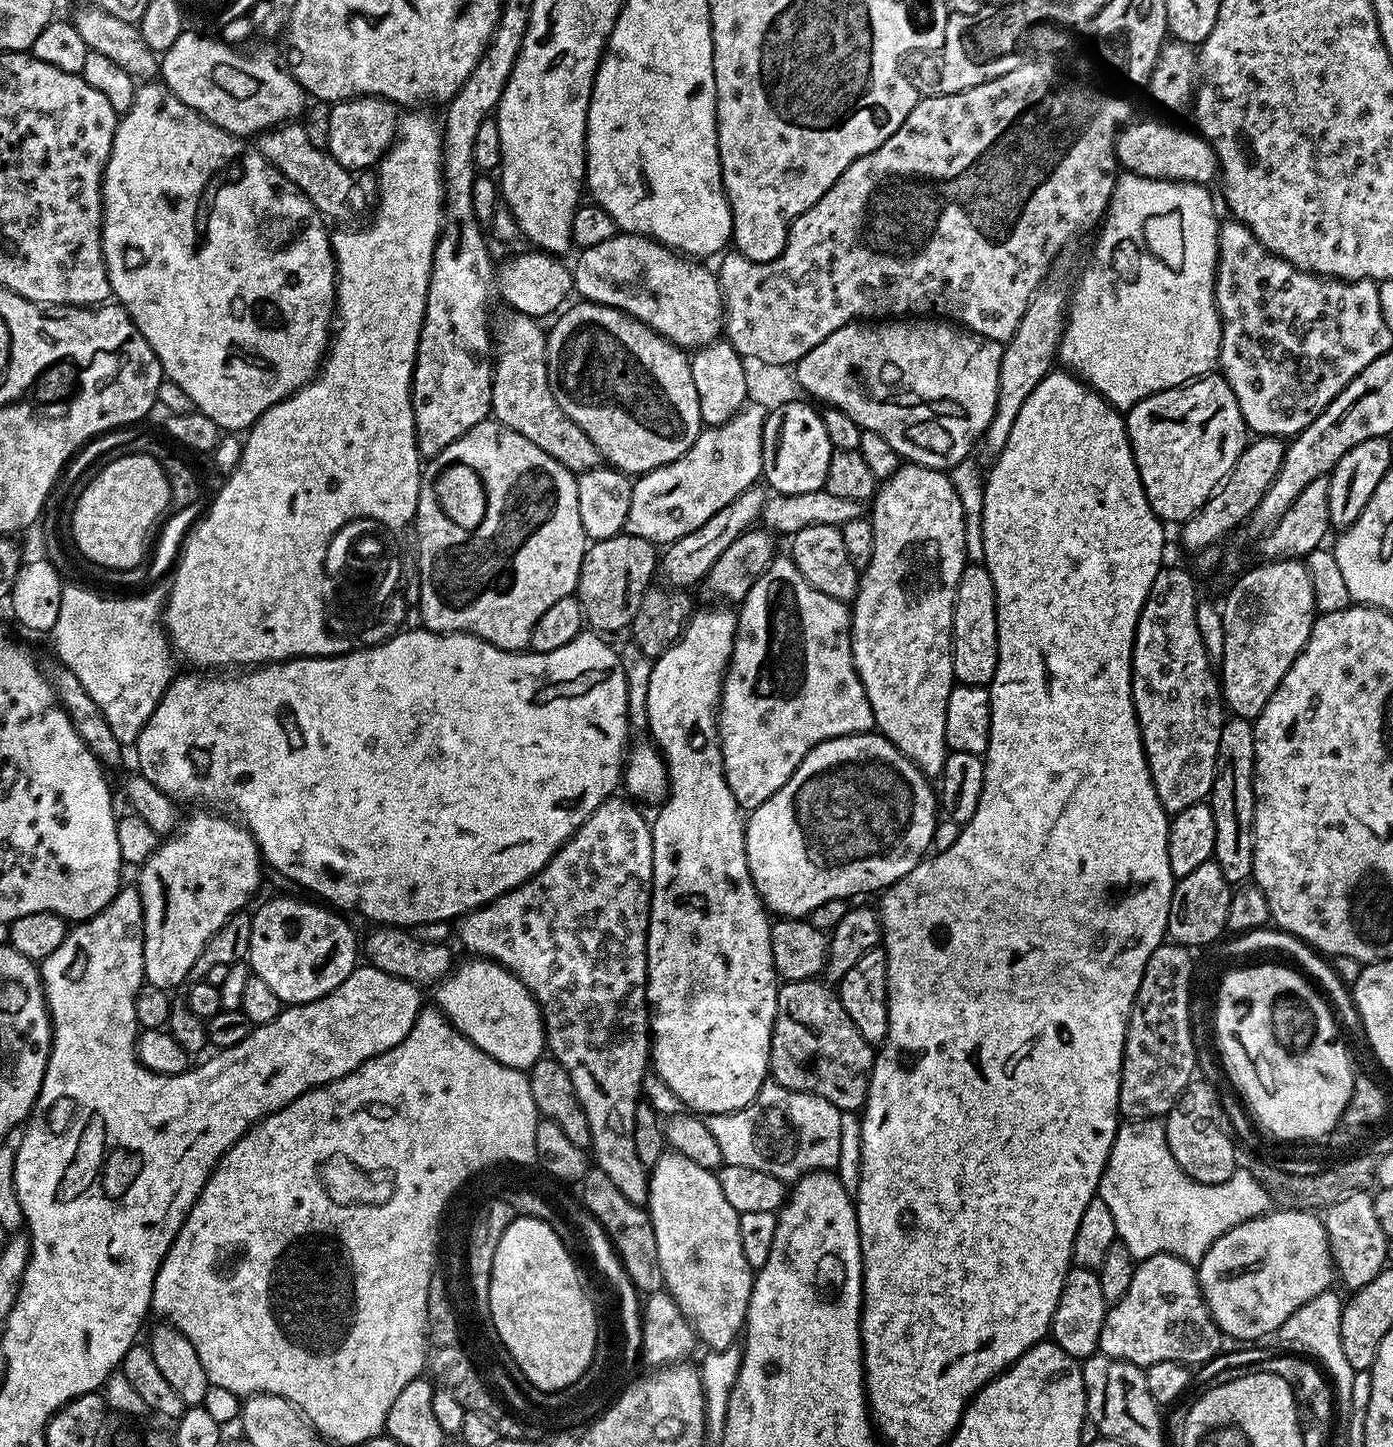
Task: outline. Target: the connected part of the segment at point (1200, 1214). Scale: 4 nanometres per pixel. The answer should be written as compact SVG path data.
M1159 1119L1129 1120L1117 1127L1114 1146L1100 1179L1098 1199L1110 1206L1110 1214L1114 1214L1116 1235L1136 1262L1163 1252L1181 1256L1189 1262L1199 1262L1208 1253L1208 1247L1222 1238L1222 1234L1255 1216L1263 1216L1273 1207L1266 1190L1262 1190L1260 1183L1243 1166L1237 1167L1236 1173L1221 1184L1203 1184L1187 1176L1182 1166L1178 1166L1174 1154L1170 1154L1166 1130Z

